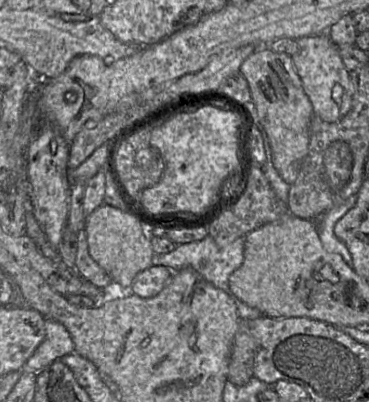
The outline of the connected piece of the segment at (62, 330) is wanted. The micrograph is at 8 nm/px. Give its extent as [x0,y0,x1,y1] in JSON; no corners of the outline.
[22,319,74,374]

